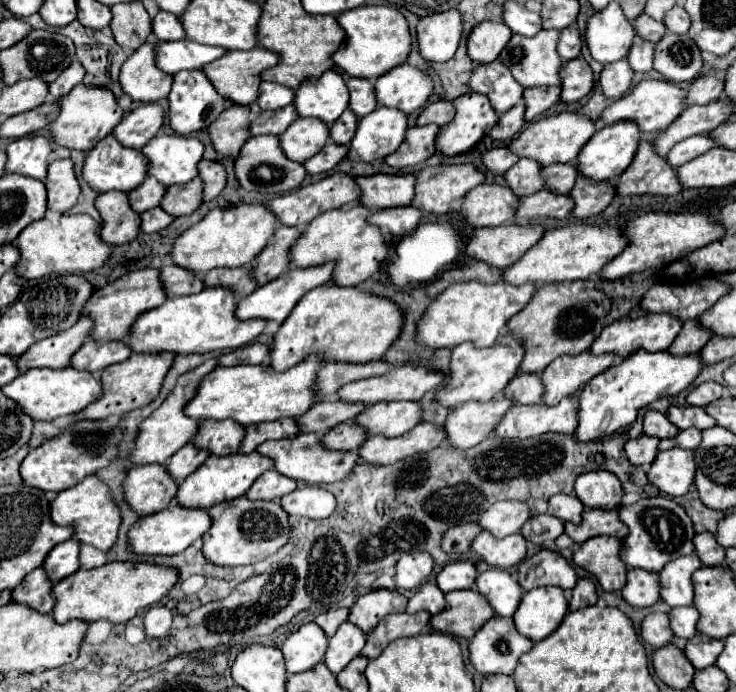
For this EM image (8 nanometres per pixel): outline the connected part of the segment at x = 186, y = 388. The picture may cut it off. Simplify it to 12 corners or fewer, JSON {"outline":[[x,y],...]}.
{"outline":[[210,358],[182,374],[164,404],[140,424],[134,466],[166,464],[188,444],[198,420],[184,414]]}

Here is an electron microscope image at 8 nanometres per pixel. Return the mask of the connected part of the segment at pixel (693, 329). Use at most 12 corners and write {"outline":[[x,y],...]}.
{"outline":[[696,318],[684,322],[668,348],[672,354],[700,352],[710,340]]}

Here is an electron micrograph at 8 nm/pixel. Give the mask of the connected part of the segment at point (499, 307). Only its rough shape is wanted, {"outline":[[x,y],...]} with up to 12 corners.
{"outline":[[456,282],[428,306],[416,340],[492,346],[534,284]]}

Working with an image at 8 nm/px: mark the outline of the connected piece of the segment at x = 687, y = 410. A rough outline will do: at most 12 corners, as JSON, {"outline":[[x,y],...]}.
{"outline":[[670,406],[668,420],[684,428],[712,428],[700,406]]}

